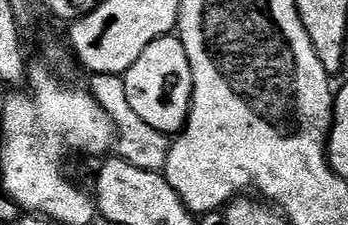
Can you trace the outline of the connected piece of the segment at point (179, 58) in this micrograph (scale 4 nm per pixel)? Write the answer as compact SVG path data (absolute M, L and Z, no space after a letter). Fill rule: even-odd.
M180 36L155 39L143 51L143 55L131 63L123 80L131 111L135 111L135 115L139 115L147 127L155 127L155 131L166 135L176 135L184 129L189 121L189 109L193 105L193 76Z

